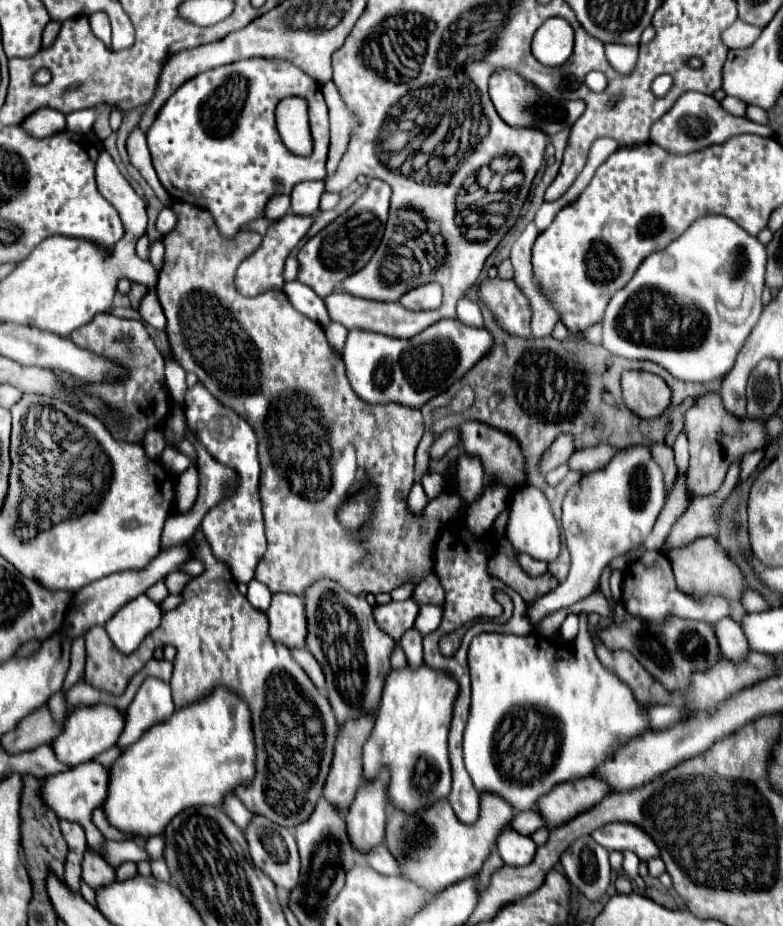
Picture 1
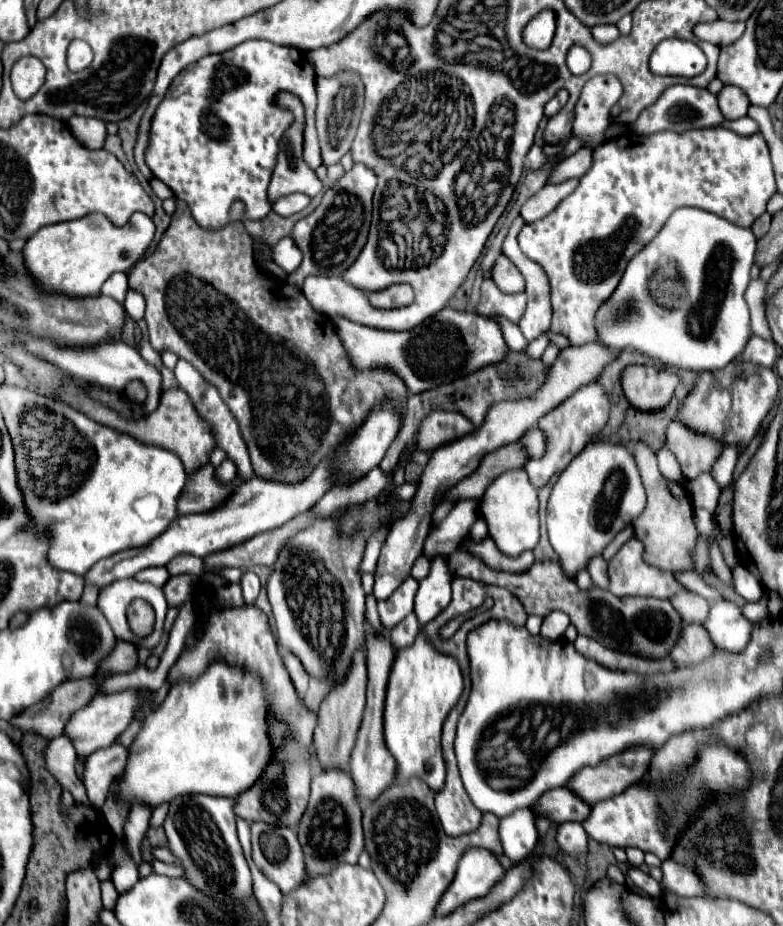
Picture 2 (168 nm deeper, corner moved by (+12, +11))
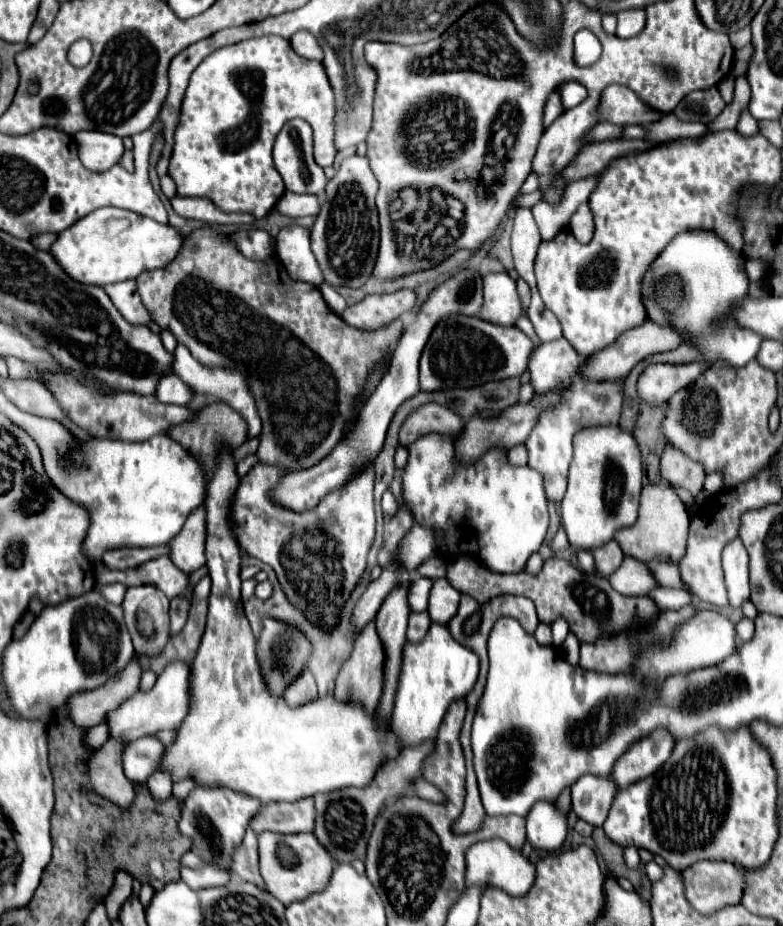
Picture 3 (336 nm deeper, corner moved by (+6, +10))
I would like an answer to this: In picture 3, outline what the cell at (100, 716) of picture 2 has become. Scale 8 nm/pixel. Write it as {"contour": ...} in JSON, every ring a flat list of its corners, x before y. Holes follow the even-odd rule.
{"contour":[[185,661,169,663,149,693,141,693,141,691,135,693,119,709,115,709,107,715,107,723,111,727,111,737,121,737,127,743,131,743,139,737,153,735,163,729,177,729,177,725,181,725,181,721,189,713,189,697,191,697,189,677,191,677,189,663,185,663]]}

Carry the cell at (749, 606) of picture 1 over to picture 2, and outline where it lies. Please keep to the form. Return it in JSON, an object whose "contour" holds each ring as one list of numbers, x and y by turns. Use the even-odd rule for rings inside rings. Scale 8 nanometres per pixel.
{"contour":[[689,570,689,572,675,574,675,576,677,576,677,580,679,580,681,584,685,584,691,592,697,592,699,596,707,598,711,604,713,604,715,600,723,600,723,594,721,594,717,588,713,588,711,584,707,584,707,582,703,580,703,574,699,574,699,572]]}

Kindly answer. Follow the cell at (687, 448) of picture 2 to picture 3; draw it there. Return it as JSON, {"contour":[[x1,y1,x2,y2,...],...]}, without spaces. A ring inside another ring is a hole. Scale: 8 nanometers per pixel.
{"contour":[[665,447,659,463,659,471,663,481,669,487,683,487,691,495,697,495,703,489,705,471,703,465,697,461,691,461,687,455,675,451,673,447]]}

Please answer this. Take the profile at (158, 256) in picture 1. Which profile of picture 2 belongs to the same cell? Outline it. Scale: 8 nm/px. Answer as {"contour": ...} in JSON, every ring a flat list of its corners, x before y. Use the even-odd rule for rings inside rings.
{"contour":[[129,288,127,296,125,296,125,302,123,302,127,314,133,318,133,320,141,320,145,314,145,298,141,292]]}

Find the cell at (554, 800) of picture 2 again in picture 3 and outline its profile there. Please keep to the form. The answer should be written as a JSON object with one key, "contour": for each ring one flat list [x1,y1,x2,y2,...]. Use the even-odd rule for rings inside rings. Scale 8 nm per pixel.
{"contour":[[585,775,571,785,571,809,577,813,579,819,585,819,587,823,601,827,617,791,619,787,611,775]]}

